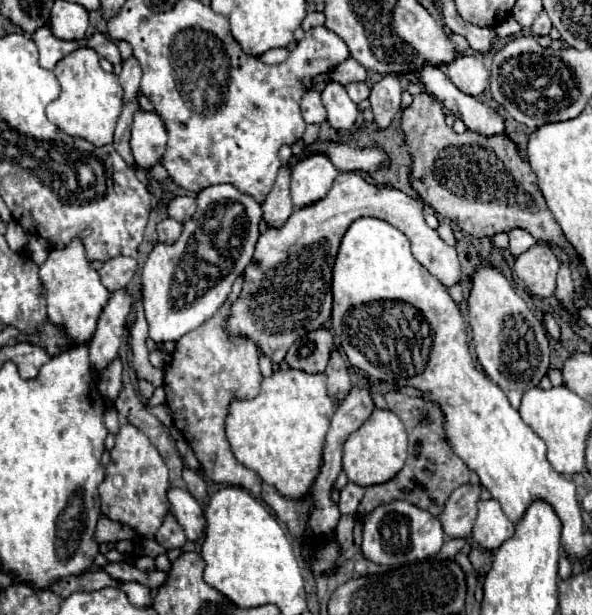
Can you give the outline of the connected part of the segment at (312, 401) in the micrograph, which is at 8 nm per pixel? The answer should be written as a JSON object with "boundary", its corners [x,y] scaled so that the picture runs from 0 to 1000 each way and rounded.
{"boundary":[[[470,600],[456,613],[443,620],[443,633],[429,649],[395,649],[385,662],[382,675],[382,711],[392,727],[395,743],[419,763],[432,766],[446,785],[456,785],[466,792],[473,805],[507,811],[514,808],[527,782],[537,772],[541,750],[544,750],[544,727],[547,727],[547,711],[557,691],[557,678],[568,668],[564,649],[551,636],[551,610],[520,610],[503,600]]]}

